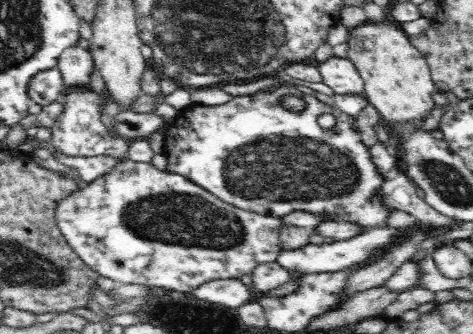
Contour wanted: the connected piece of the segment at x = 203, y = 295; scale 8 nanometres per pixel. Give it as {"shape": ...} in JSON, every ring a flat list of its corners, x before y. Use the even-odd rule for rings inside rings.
{"shape":[[239,277,210,280,198,286,193,293,199,300,225,304,229,308,239,308,253,300,251,288,245,282,241,282]]}

